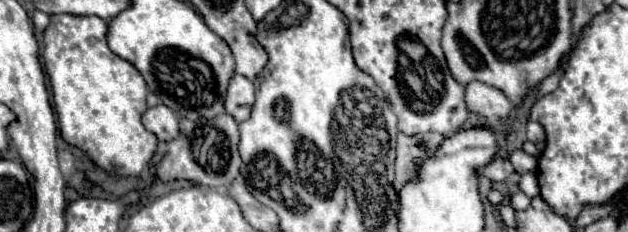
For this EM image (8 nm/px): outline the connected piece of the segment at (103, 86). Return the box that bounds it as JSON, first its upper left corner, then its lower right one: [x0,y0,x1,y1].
[42,16,157,176]

